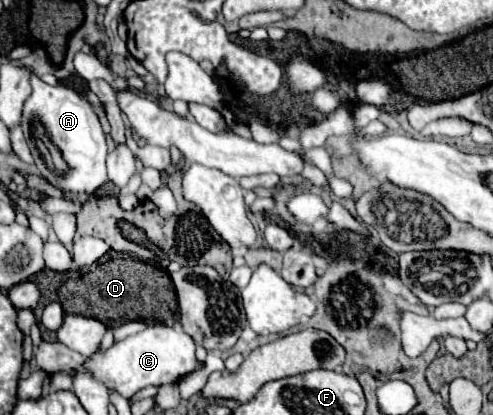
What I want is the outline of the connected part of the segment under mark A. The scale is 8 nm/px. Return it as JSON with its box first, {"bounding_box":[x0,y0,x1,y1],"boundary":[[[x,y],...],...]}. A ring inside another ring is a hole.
{"bounding_box":[21,77,107,193],"boundary":[[[31,77],[31,85],[33,85],[33,93],[31,97],[25,101],[23,107],[23,117],[21,117],[21,127],[23,133],[27,137],[33,157],[35,157],[35,165],[41,171],[41,175],[45,179],[49,179],[53,185],[61,187],[63,191],[71,191],[71,193],[93,193],[95,189],[99,189],[103,183],[107,183],[107,169],[105,169],[105,159],[107,159],[107,141],[105,141],[105,133],[103,127],[93,111],[93,107],[83,99],[83,95],[79,95],[75,89],[67,87],[67,85],[47,85],[43,83],[39,77]],[[39,119],[41,125],[45,127],[45,131],[49,133],[51,141],[59,147],[63,159],[67,161],[69,169],[65,175],[55,175],[51,173],[43,159],[37,153],[35,141],[31,137],[31,121]]]}

